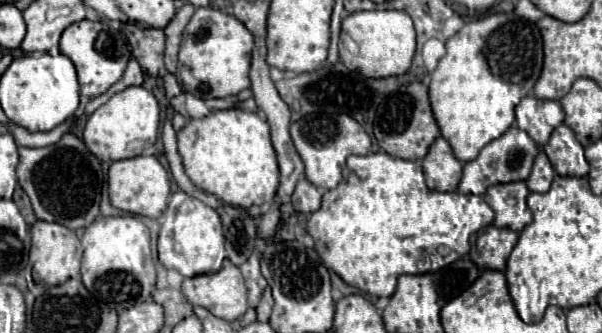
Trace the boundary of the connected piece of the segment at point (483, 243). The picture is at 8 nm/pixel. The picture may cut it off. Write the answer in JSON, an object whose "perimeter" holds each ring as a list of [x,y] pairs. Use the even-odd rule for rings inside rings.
{"perimeter":[[[489,225],[481,231],[475,247],[480,257],[473,257],[473,262],[483,269],[495,269],[505,271],[505,263],[509,253],[513,251],[517,243],[517,233],[511,229],[499,229],[495,225]],[[499,267],[499,269],[497,269]]]}

